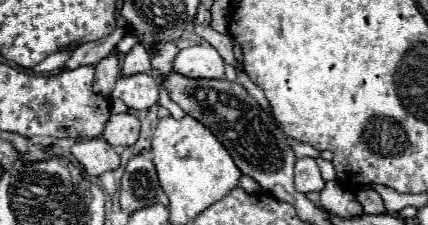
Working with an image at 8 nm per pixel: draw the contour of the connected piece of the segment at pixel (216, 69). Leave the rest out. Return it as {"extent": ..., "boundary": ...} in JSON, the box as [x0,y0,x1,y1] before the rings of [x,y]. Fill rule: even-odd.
{"extent":[173,44,225,78],"boundary":[[[197,44],[177,54],[173,70],[191,78],[223,78],[225,62],[211,44]]]}

